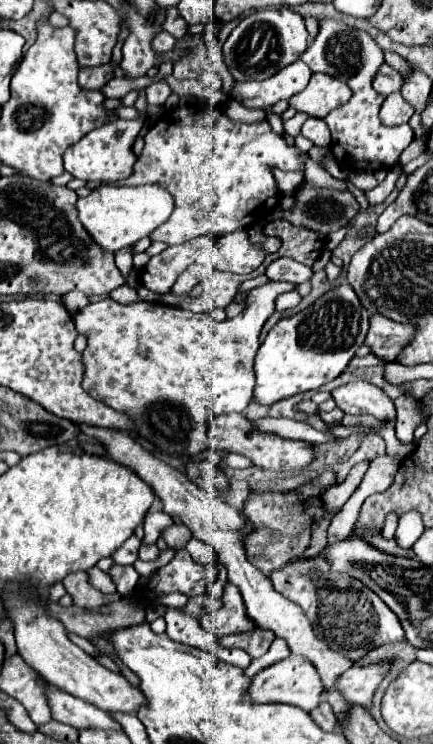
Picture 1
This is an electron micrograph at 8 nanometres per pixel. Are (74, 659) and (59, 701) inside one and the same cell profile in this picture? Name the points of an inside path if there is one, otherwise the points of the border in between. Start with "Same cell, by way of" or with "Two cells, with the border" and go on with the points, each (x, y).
Two cells, with the border (46, 685), (54, 685), (56, 688), (78, 697), (80, 700), (85, 700), (88, 704), (93, 704), (104, 712), (111, 713)

